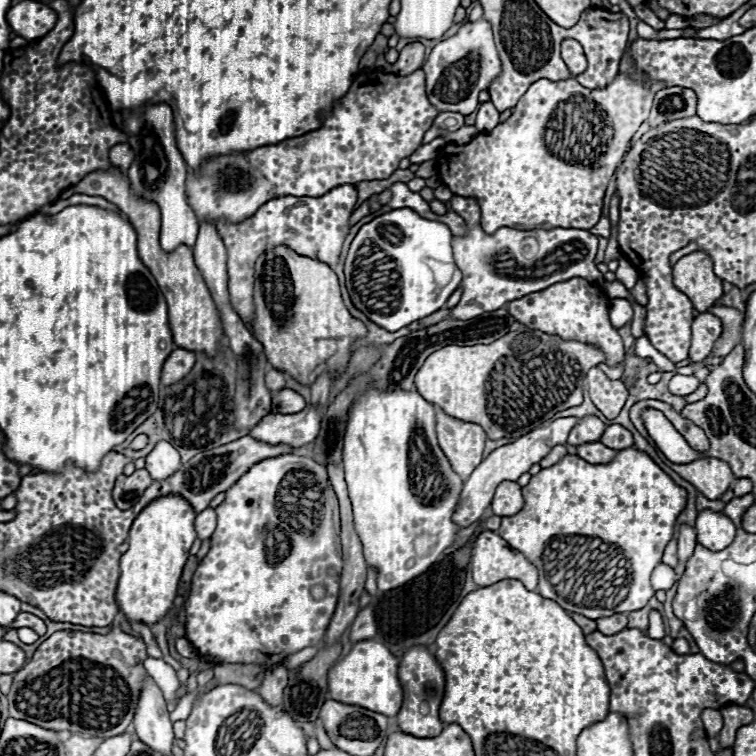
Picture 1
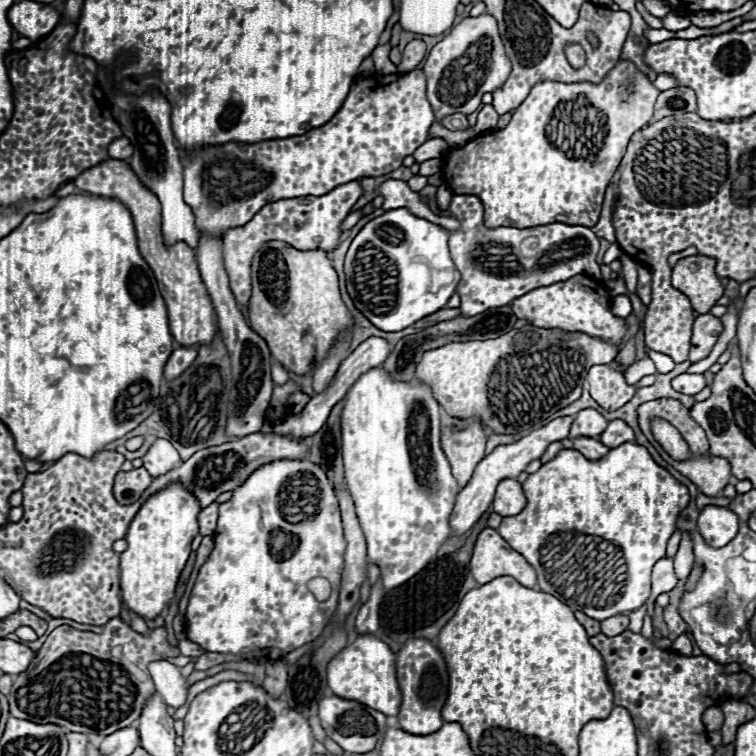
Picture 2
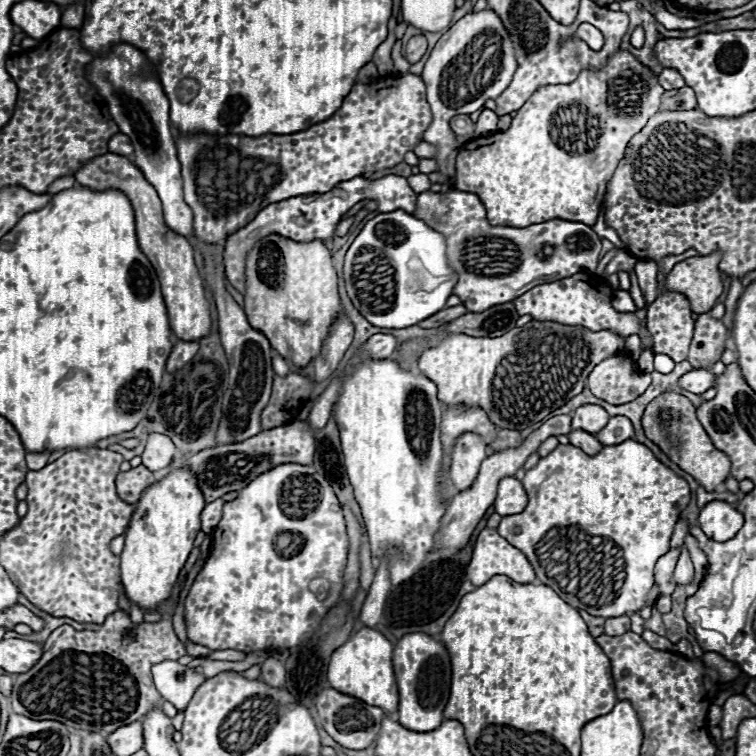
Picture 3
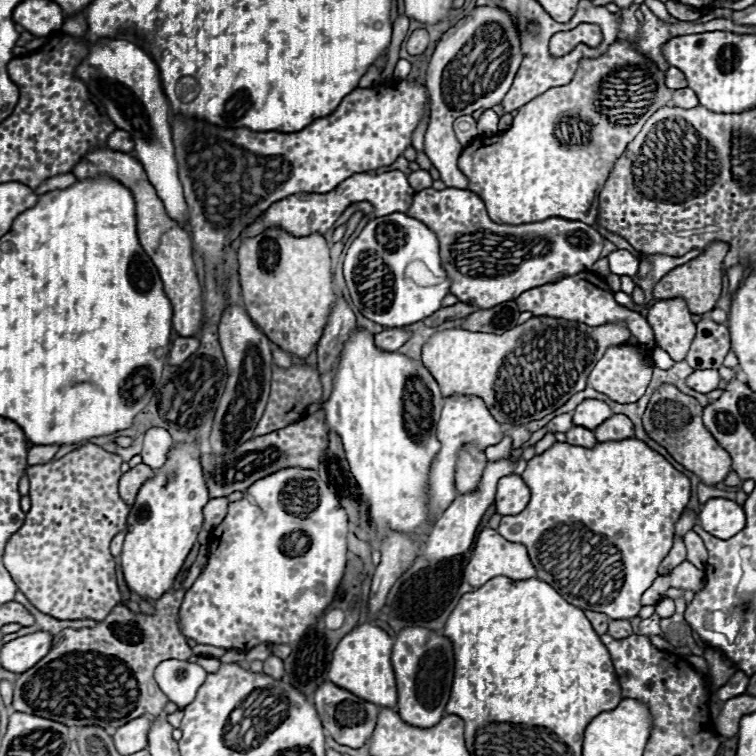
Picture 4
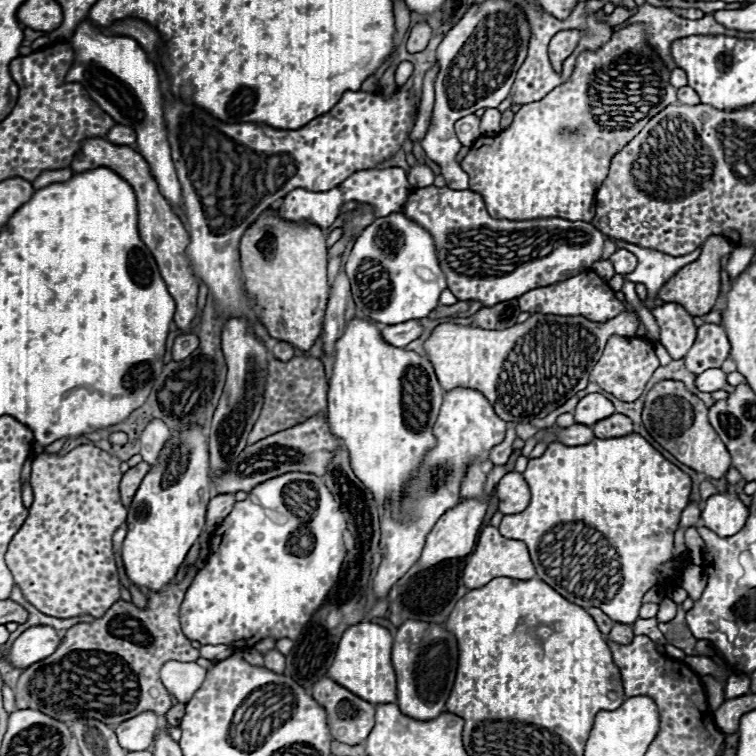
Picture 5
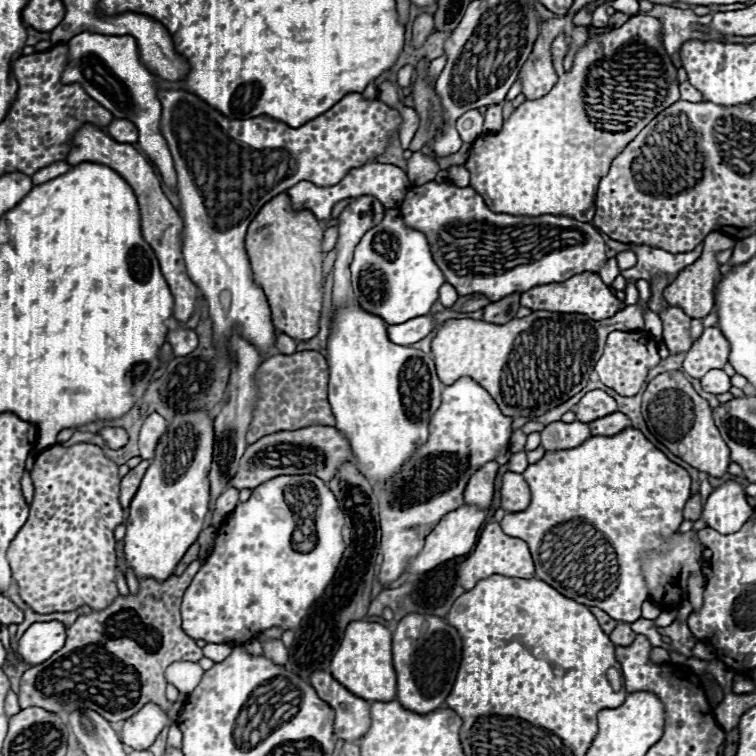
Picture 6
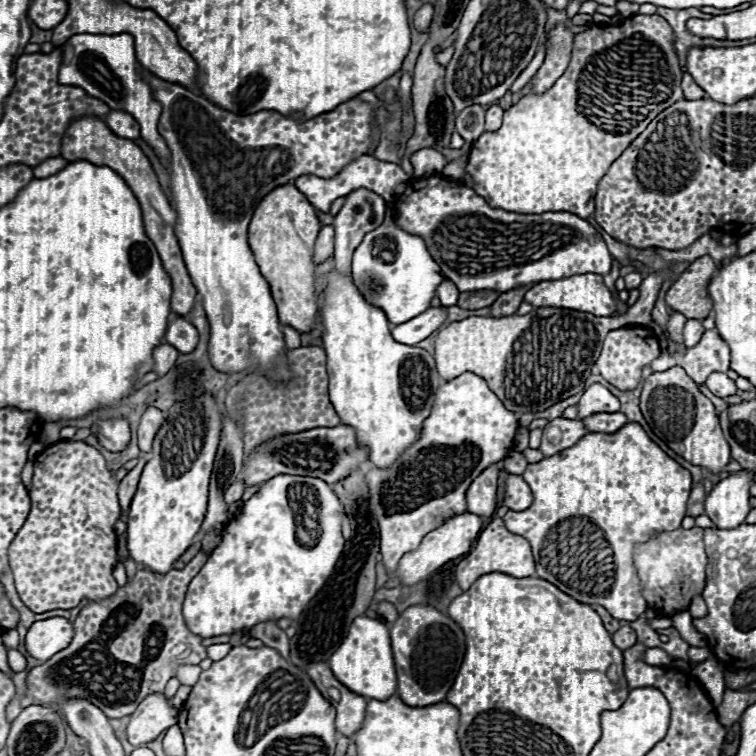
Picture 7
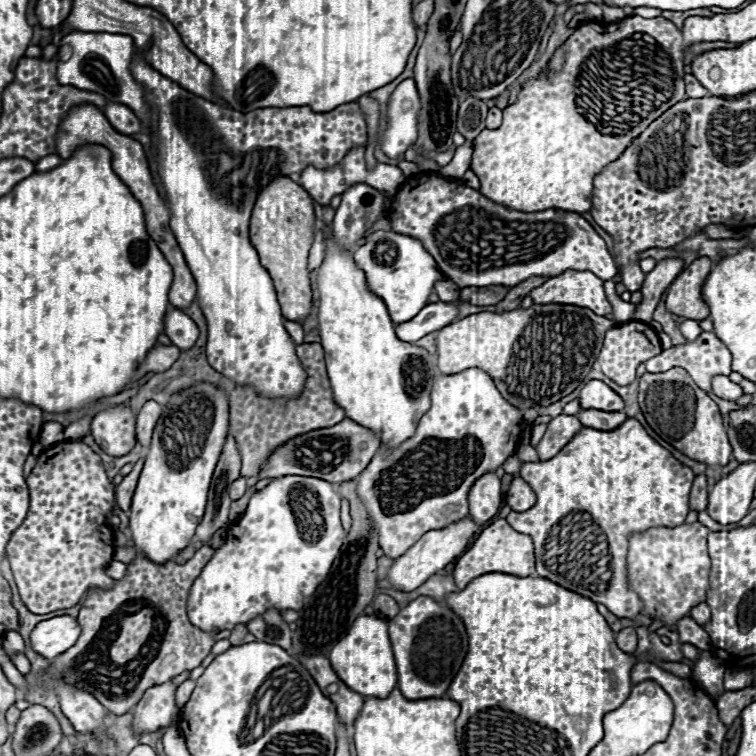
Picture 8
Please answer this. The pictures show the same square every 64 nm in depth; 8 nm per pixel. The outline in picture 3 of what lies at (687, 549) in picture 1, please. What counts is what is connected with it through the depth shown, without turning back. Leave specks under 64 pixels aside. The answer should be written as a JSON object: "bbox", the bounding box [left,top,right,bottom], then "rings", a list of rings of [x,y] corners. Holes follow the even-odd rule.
{"bbox":[672,548,694,586],"rings":[[[682,548],[682,554],[680,554],[680,560],[676,564],[676,570],[674,570],[672,580],[678,586],[688,586],[694,580],[694,566],[692,566],[692,560],[690,560],[686,548]]]}

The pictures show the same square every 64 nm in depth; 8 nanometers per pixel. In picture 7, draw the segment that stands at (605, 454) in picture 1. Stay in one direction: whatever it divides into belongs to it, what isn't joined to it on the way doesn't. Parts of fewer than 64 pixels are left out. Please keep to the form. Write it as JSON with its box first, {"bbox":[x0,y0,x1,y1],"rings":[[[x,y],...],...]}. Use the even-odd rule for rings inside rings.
{"bbox":[540,418,588,456],"rings":[[[556,418],[556,420],[548,422],[548,426],[544,428],[540,450],[542,450],[544,456],[554,456],[556,452],[576,444],[586,432],[588,430],[584,428],[582,420],[576,420],[576,418],[574,420]]]}

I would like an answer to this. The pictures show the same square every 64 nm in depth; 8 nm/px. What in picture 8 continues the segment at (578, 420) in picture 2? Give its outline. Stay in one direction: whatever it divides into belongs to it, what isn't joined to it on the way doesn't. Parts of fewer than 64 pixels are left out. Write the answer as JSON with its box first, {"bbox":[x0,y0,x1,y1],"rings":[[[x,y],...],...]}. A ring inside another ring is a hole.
{"bbox":[580,380,624,412],"rings":[[[590,380],[584,384],[580,394],[580,406],[584,410],[604,410],[604,412],[620,412],[624,408],[624,400],[602,380]]]}

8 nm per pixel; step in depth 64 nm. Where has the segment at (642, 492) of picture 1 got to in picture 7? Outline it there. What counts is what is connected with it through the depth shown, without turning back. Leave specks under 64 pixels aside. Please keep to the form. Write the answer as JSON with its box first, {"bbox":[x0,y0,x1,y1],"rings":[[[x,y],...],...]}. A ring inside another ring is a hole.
{"bbox":[504,422,692,622],"rings":[[[628,422],[628,424],[624,424],[620,430],[616,430],[616,432],[612,432],[612,434],[604,434],[604,432],[588,432],[588,434],[584,434],[574,446],[570,446],[570,448],[566,448],[566,450],[562,450],[562,452],[550,456],[550,458],[544,458],[544,460],[540,460],[540,462],[536,462],[536,464],[528,464],[526,470],[524,470],[524,474],[522,474],[522,478],[524,478],[524,480],[528,482],[528,486],[532,488],[534,502],[532,502],[532,506],[530,506],[528,510],[524,510],[522,514],[510,514],[510,512],[508,512],[508,514],[504,516],[504,524],[506,524],[506,528],[508,528],[510,532],[524,536],[524,538],[532,544],[534,556],[540,556],[540,560],[536,560],[536,574],[538,574],[540,578],[552,582],[554,586],[558,586],[562,592],[566,592],[566,594],[578,598],[580,602],[586,602],[586,604],[602,604],[616,620],[628,620],[628,622],[634,622],[642,612],[646,612],[648,606],[646,606],[646,600],[642,598],[640,582],[638,582],[638,578],[636,578],[636,570],[634,570],[634,562],[632,562],[632,548],[634,548],[634,544],[638,544],[638,542],[646,542],[646,538],[650,538],[654,532],[666,532],[666,530],[676,530],[676,528],[680,528],[680,524],[682,524],[682,520],[684,520],[684,516],[686,516],[686,500],[688,500],[688,494],[690,494],[690,488],[692,488],[692,476],[690,476],[690,472],[684,470],[676,460],[672,460],[672,458],[670,458],[656,442],[652,442],[652,440],[648,438],[648,434],[644,432],[644,428],[642,428],[638,422]],[[590,538],[592,538],[592,548],[594,548],[594,550],[586,554],[586,560],[588,560],[588,558],[590,558],[590,560],[584,562],[584,548],[588,550]],[[598,554],[602,554],[602,558],[610,554],[608,558],[610,558],[612,564],[615,565],[615,575],[612,576],[612,578],[614,578],[614,583],[610,586],[608,594],[606,594],[606,592],[598,592],[596,596],[590,596],[590,594],[594,594],[594,584],[590,584],[586,578],[590,578],[588,572],[592,570],[592,566],[594,566],[592,562],[594,562],[594,558],[596,558]],[[562,572],[566,572],[564,576],[576,574],[576,572],[578,572],[578,574],[580,574],[580,580],[582,580],[582,584],[584,584],[584,590],[590,592],[590,594],[584,594],[582,590],[578,590],[576,586],[572,586],[572,582],[570,582],[568,578],[558,576],[558,574],[562,574]]]}

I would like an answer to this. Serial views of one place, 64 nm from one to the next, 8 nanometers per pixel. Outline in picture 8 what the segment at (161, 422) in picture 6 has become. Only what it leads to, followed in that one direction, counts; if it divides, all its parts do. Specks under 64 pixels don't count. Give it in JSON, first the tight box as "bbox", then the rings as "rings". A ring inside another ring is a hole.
{"bbox":[136,400,162,446],"rings":[[[148,400],[140,412],[138,412],[138,418],[136,418],[136,436],[138,436],[138,442],[142,446],[148,446],[150,444],[150,438],[152,438],[152,432],[154,432],[154,426],[160,418],[160,412],[162,412],[162,406],[156,404],[154,400]]]}

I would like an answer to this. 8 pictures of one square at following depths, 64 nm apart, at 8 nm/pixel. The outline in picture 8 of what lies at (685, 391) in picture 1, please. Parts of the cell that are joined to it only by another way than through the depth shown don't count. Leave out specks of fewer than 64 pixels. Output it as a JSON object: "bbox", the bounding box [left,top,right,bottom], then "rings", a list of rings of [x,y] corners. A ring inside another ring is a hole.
{"bbox":[712,376,744,402],"rings":[[[716,376],[712,380],[712,392],[722,400],[730,400],[730,402],[736,402],[740,396],[744,396],[744,390],[740,388],[740,384],[734,384],[728,376]]]}

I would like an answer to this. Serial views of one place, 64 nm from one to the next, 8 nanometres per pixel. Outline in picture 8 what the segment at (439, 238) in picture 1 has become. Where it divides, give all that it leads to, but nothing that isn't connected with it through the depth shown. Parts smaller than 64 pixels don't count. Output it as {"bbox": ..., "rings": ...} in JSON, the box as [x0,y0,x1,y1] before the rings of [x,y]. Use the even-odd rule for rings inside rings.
{"bbox":[354,230,442,324],"rings":[[[380,230],[370,234],[366,238],[366,244],[354,252],[354,260],[364,270],[368,288],[386,302],[390,318],[396,324],[412,320],[426,306],[434,282],[442,278],[440,270],[436,268],[436,262],[418,240],[404,234],[396,234],[392,230]]]}

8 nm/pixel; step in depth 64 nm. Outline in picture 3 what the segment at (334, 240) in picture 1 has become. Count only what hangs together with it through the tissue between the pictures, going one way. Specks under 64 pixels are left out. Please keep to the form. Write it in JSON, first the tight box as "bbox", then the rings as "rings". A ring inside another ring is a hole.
{"bbox":[224,174,416,292],"rings":[[[388,174],[376,180],[368,180],[362,176],[356,176],[352,180],[346,180],[344,184],[338,184],[336,188],[332,188],[326,194],[308,194],[308,196],[294,196],[288,200],[280,200],[276,204],[266,206],[264,210],[258,212],[258,216],[246,224],[244,228],[240,228],[236,234],[228,236],[226,240],[226,250],[224,250],[224,264],[226,264],[226,276],[230,280],[230,284],[244,292],[244,258],[248,254],[248,250],[252,248],[252,244],[268,234],[280,234],[284,238],[296,240],[296,242],[310,242],[310,240],[332,240],[334,238],[334,230],[340,222],[340,218],[360,200],[376,200],[380,202],[380,212],[388,214],[394,210],[404,210],[404,212],[414,212],[416,206],[416,192],[412,192],[412,188],[408,186],[404,176],[396,176],[396,174]]]}

